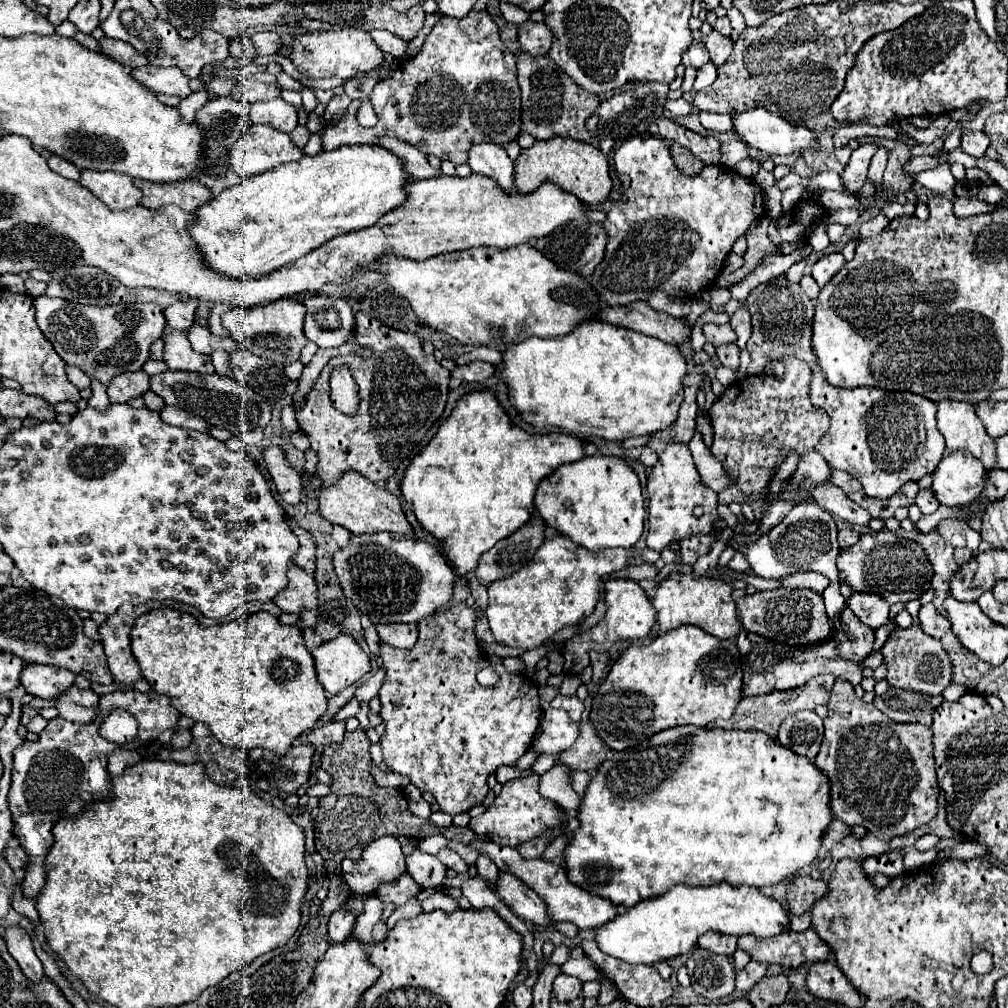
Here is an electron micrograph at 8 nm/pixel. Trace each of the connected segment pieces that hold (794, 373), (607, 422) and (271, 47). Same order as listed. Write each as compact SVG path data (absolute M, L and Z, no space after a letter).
M785 356L785 376L747 376L731 384L711 406L709 420L715 430L711 452L723 462L727 474L735 478L735 486L759 498L767 488L769 476L785 460L789 450L803 454L813 450L817 440L829 428L829 416L809 400L811 370L805 362Z
M587 320L571 334L557 338L531 336L507 348L501 364L495 366L499 380L505 382L511 406L517 408L523 422L539 430L561 430L565 434L587 434L603 440L623 442L631 436L649 436L669 428L677 420L683 402L683 378L687 364L683 354L653 336L619 328L601 320Z
M257 32L253 36L253 44L255 44L259 56L271 56L271 54L279 52L279 48L281 48L281 40L277 36L271 38L271 32Z

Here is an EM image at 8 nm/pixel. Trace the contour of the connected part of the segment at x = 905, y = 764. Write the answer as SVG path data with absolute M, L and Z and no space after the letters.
M837 680L827 704L829 714L825 722L825 736L821 750L815 758L815 766L825 772L831 784L831 812L845 824L865 826L867 832L881 840L891 840L893 836L903 836L915 828L927 824L937 814L937 774L933 760L931 730L921 724L897 724L891 722L873 704L859 700L853 694L853 686L845 680Z

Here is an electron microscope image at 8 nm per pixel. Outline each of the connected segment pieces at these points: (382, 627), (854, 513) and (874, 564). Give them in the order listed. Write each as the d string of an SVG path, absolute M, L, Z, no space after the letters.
M379 624L377 634L383 644L393 648L413 648L417 642L415 624Z
M819 484L815 486L809 496L827 512L841 516L843 520L851 522L853 526L867 526L871 516L867 510L857 506L851 498L845 496L845 492L833 484Z
M881 530L877 534L863 534L853 548L841 550L841 554L837 556L837 568L845 574L847 584L855 592L875 592L875 594L883 596L889 604L895 604L895 602L905 604L909 600L919 598L923 592L927 592L931 588L931 580L933 580L933 566L927 560L925 550L915 540L901 538L897 532L889 532L889 530Z

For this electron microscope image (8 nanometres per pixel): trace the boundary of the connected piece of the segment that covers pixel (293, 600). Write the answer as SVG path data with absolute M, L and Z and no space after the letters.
M291 564L289 566L289 584L273 598L281 612L295 612L301 620L313 628L317 622L317 584L311 572Z

